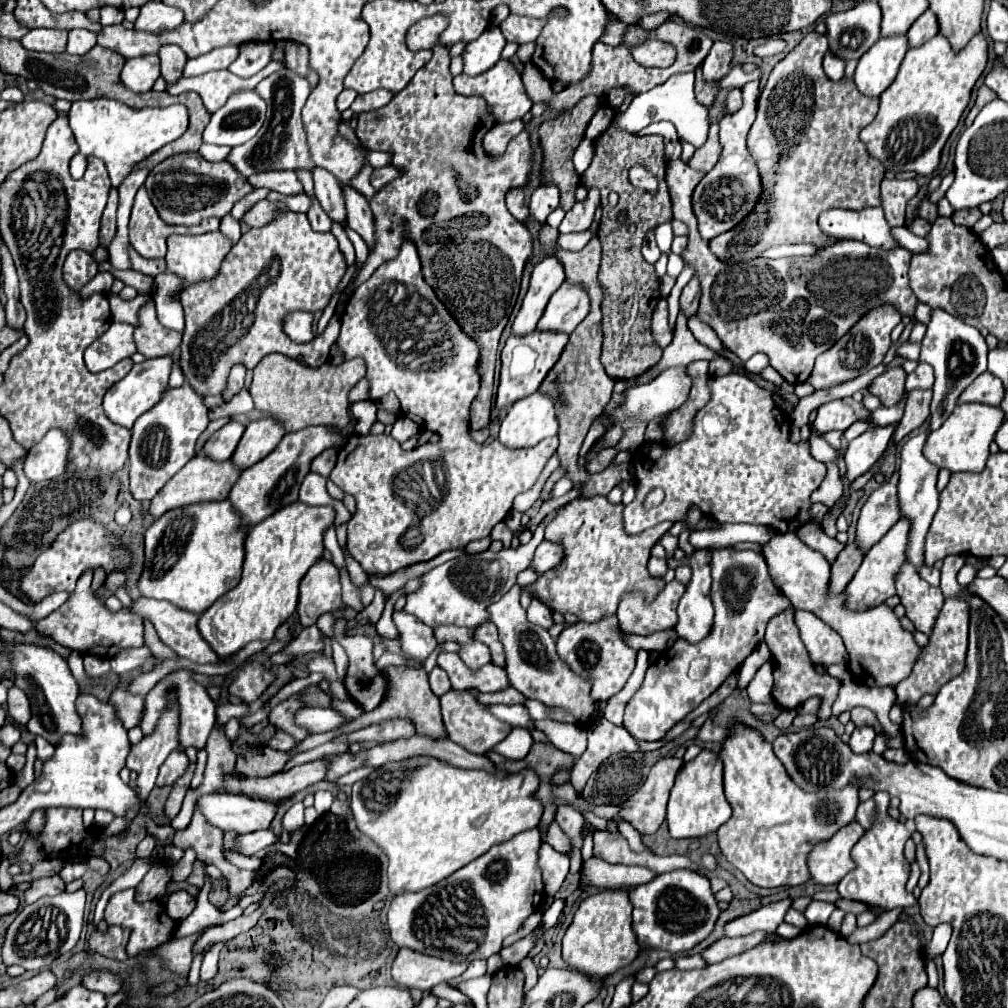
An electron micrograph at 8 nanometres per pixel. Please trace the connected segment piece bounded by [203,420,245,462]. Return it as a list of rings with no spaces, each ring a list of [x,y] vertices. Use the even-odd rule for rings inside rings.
[[[233,420],[233,422],[229,422],[229,424],[225,424],[221,430],[217,430],[217,432],[205,442],[203,452],[205,452],[205,454],[211,454],[211,458],[215,458],[215,460],[219,460],[219,462],[221,462],[221,460],[229,460],[229,458],[233,456],[235,448],[237,448],[237,444],[239,444],[243,432],[245,432],[245,426]]]

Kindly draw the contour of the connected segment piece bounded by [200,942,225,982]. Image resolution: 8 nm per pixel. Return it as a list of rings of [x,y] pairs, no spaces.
[[[218,942],[204,955],[200,969],[201,981],[207,982],[216,975],[218,971],[219,953],[224,945],[225,942]]]

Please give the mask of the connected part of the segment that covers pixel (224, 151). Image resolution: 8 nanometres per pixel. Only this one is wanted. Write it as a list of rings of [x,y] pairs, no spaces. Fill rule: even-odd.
[[[202,144],[198,150],[200,156],[209,162],[220,162],[225,160],[231,148],[228,146],[214,146]]]

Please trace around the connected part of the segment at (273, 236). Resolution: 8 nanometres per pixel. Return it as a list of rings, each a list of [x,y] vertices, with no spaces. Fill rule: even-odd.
[[[283,212],[271,224],[251,232],[253,234],[249,236],[249,248],[239,248],[229,254],[227,264],[221,264],[219,274],[215,278],[195,282],[183,288],[181,292],[181,304],[185,310],[185,330],[179,366],[189,386],[203,396],[221,394],[223,384],[227,382],[227,376],[235,364],[243,364],[247,370],[253,370],[257,362],[265,356],[265,352],[279,352],[309,368],[319,368],[329,360],[330,348],[339,336],[340,327],[330,329],[330,335],[324,335],[324,339],[316,339],[314,345],[293,344],[281,328],[283,314],[287,314],[287,310],[317,312],[329,304],[333,292],[337,290],[337,284],[341,282],[347,270],[335,236],[313,232],[307,216],[295,212]]]

